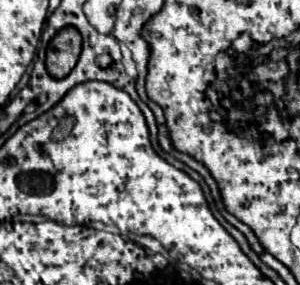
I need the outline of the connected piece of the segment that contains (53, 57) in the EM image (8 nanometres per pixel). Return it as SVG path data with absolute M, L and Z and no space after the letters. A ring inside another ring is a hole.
M76 28L60 30L48 44L46 70L52 78L66 78L78 62L78 32Z

